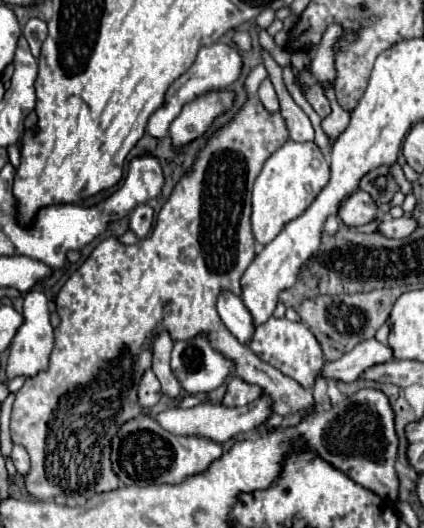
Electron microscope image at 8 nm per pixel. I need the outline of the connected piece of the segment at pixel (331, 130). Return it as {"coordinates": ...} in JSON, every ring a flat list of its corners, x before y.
{"coordinates":[[333,88,327,90,327,98,329,98,329,102,331,102,333,112,331,112,327,118,321,120,321,128,323,128,323,132,325,132,329,138,335,140,335,138,347,128,351,114,349,114,347,110,343,110,343,108,333,100]]}

